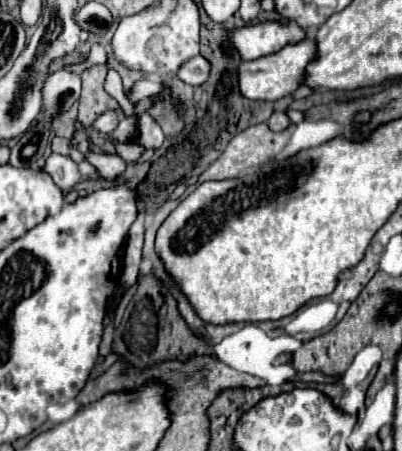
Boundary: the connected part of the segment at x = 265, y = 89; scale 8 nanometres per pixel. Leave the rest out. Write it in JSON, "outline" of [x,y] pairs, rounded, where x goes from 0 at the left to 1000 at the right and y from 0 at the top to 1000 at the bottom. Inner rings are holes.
{"outline":[[[761,84],[741,98],[716,98],[697,115],[627,133],[627,137],[602,137],[592,146],[592,195],[597,208],[617,222],[697,222],[716,208],[726,208],[746,191],[746,173],[756,164],[761,142],[786,124],[786,102],[781,89]]]}

